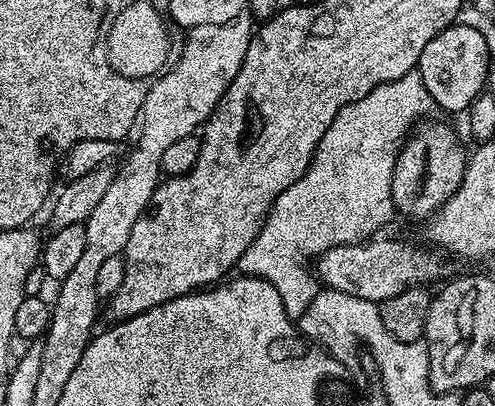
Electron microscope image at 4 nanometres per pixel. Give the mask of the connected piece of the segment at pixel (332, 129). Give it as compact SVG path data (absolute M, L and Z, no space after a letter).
M418 71L407 73L393 83L379 85L367 97L346 105L337 119L333 119L325 135L321 135L321 143L315 148L311 166L307 168L305 175L301 175L301 179L293 183L293 187L281 191L281 195L277 195L277 199L271 204L271 212L267 214L257 239L253 239L245 255L241 255L238 272L273 283L273 287L277 287L277 295L281 295L281 303L285 303L285 311L292 319L299 318L305 307L313 303L321 288L312 266L310 269L303 264L306 261L314 262L333 247L357 245L374 238L378 229L385 228L397 217L393 192L395 165L399 162L401 146L412 132L411 125L418 126L430 109L433 109L433 102L429 91L425 91L425 83Z

